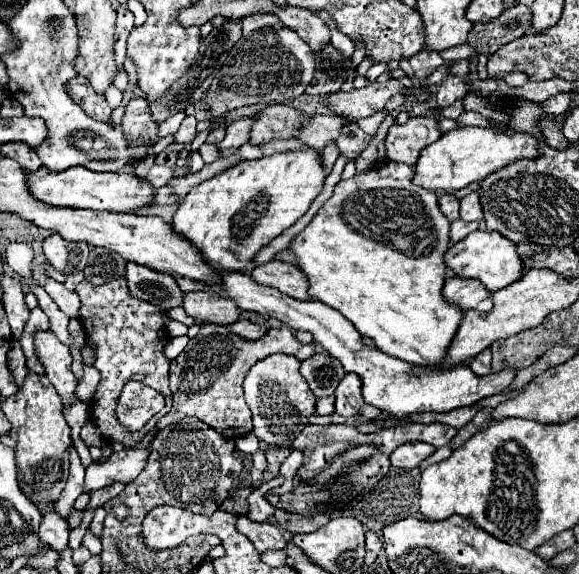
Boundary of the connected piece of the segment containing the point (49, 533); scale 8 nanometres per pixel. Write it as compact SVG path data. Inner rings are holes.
M51 512L43 518L41 528L39 528L39 536L47 546L61 552L67 548L67 540L69 540L67 522L63 518L59 518L55 512Z

